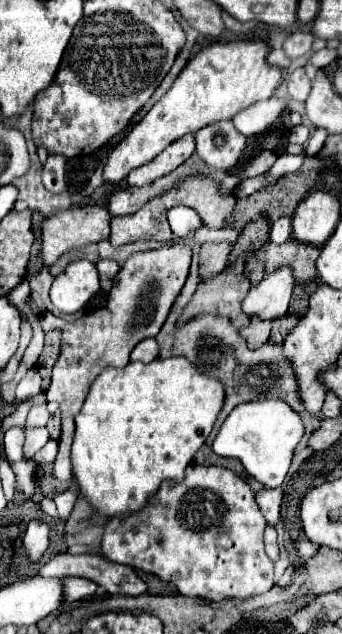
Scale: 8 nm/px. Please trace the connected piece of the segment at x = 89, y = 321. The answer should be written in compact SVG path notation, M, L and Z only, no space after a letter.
M163 245L155 251L133 253L123 269L115 277L115 285L109 291L109 301L103 309L83 315L75 323L70 323L50 312L39 316L44 332L53 329L63 331L61 355L53 367L53 379L47 393L49 401L57 401L63 413L61 437L59 437L59 453L53 463L53 474L61 481L73 481L69 451L75 433L75 415L81 411L81 405L93 385L93 381L101 375L105 367L125 367L129 363L129 353L133 347L147 339L155 337L163 327L185 279L189 273L191 249L177 245Z

